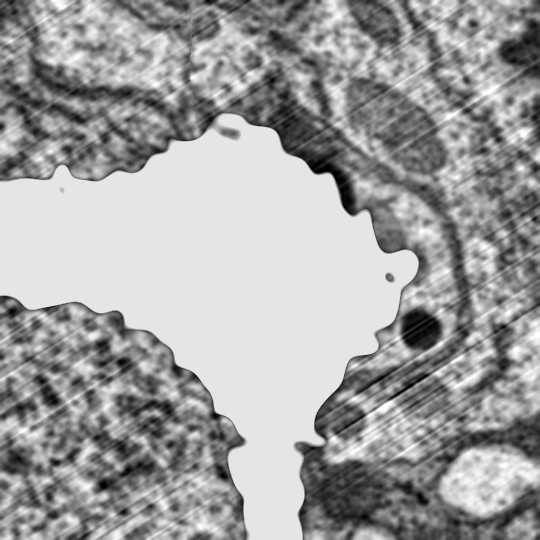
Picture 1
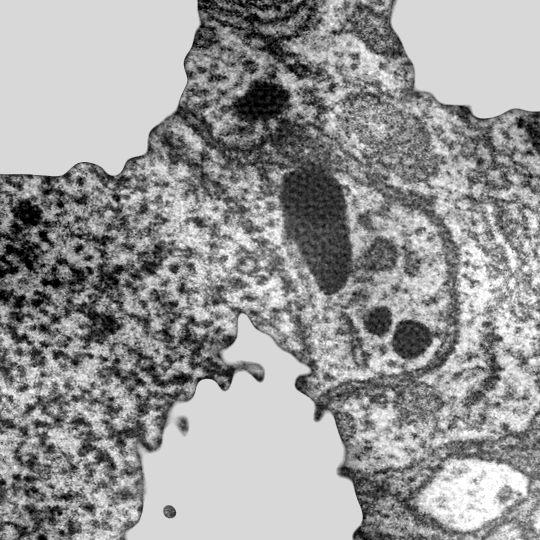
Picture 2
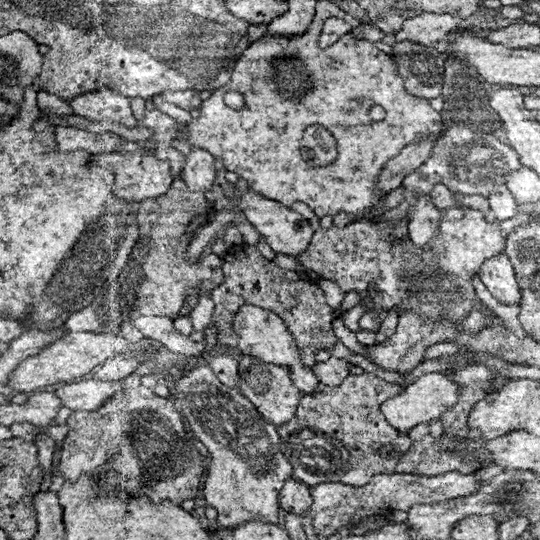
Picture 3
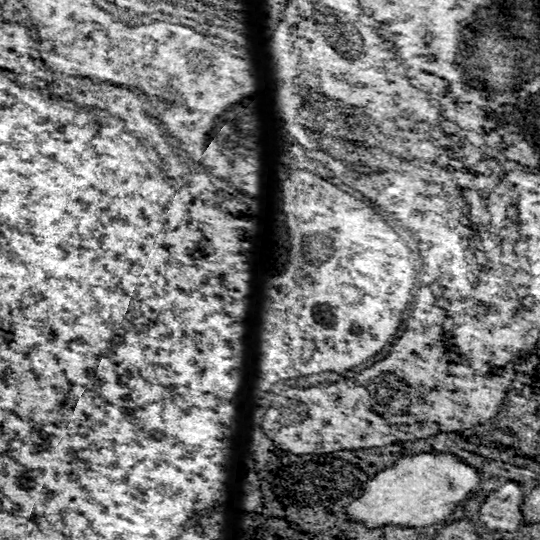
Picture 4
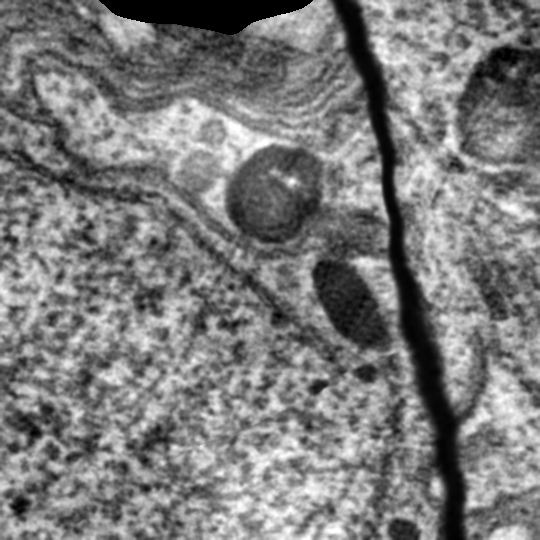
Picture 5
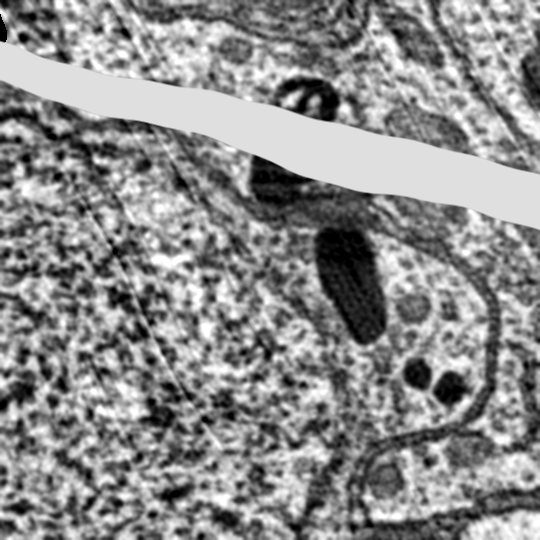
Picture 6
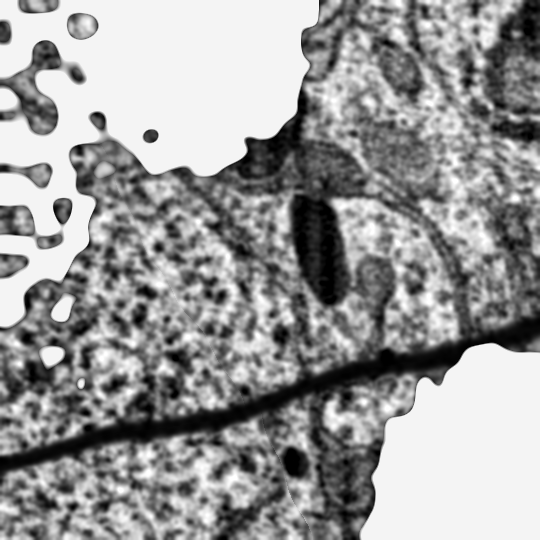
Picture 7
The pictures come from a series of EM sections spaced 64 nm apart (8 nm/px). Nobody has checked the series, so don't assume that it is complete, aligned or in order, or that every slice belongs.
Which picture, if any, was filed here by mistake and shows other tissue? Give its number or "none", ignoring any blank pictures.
3

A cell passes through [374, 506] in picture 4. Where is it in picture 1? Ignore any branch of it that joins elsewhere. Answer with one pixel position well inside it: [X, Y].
[485, 480]

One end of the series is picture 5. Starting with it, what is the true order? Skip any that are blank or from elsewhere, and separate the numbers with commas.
5, 7, 4, 6, 2, 1

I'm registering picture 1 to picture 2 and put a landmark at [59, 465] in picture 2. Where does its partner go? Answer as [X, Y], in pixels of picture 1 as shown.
[74, 503]

